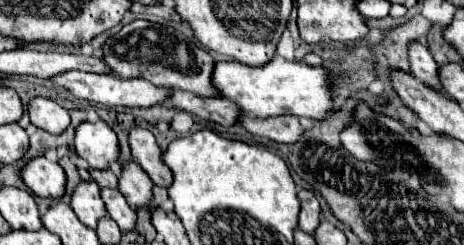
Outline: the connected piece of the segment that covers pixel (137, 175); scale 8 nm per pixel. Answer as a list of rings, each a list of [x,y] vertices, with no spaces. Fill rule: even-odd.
[[[136,161],[124,165],[120,177],[118,177],[118,187],[120,187],[120,193],[126,197],[126,201],[134,207],[134,209],[140,209],[144,205],[150,205],[152,201],[152,187],[154,187],[154,181],[148,177],[148,173],[142,171],[142,167],[136,165]]]

